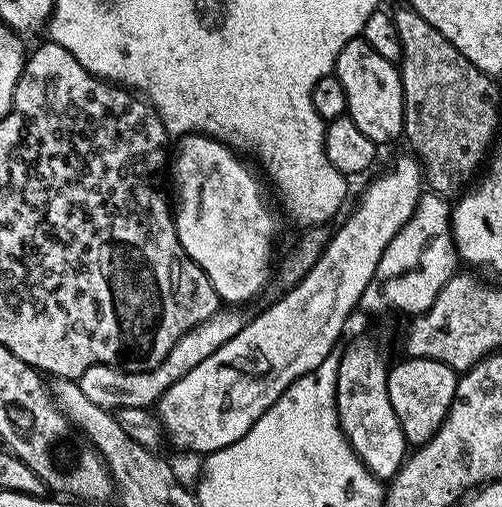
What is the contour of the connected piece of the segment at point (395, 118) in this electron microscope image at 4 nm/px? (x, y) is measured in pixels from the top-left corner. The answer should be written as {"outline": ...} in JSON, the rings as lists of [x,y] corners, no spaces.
{"outline":[[[356,38],[348,42],[345,50],[337,54],[337,62],[333,75],[345,86],[347,99],[347,115],[357,122],[357,130],[365,134],[377,146],[383,146],[395,140],[403,133],[403,94],[400,69],[396,65],[385,62],[369,42]]]}

